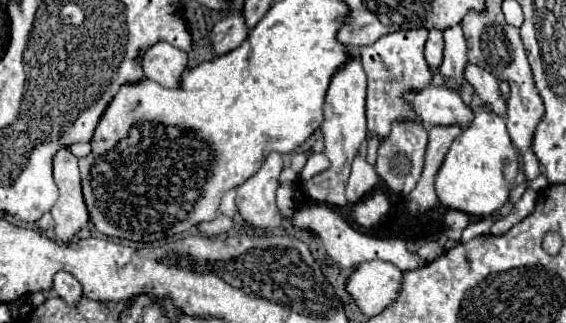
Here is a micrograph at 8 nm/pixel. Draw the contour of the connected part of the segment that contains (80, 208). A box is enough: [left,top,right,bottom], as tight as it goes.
[51,149,89,243]

